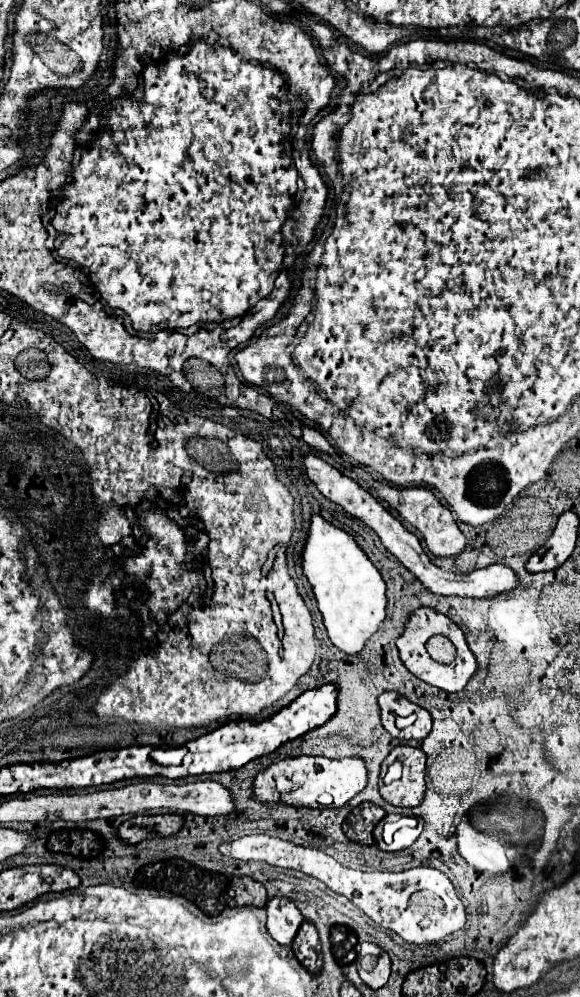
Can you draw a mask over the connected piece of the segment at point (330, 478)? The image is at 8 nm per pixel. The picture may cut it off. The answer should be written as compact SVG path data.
M307 455L303 463L305 463L305 471L307 471L309 481L311 481L329 501L341 505L349 515L361 519L367 527L371 527L371 529L381 537L385 549L387 549L391 555L395 555L395 557L423 583L423 587L429 589L431 593L435 593L435 595L445 595L445 597L457 595L457 597L483 599L483 597L495 597L495 595L499 595L499 593L503 593L503 591L515 589L517 577L515 577L513 569L509 569L509 567L505 567L505 565L489 565L489 567L485 567L485 569L475 569L475 571L471 571L471 573L449 573L449 571L443 571L443 569L435 567L435 565L429 561L429 557L425 555L425 551L421 549L419 539L417 539L413 533L409 533L389 511L385 511L369 491L365 491L365 489L359 487L353 479L341 475L337 469L333 469L329 463L325 463L323 459L319 459L319 457L315 457L315 455Z

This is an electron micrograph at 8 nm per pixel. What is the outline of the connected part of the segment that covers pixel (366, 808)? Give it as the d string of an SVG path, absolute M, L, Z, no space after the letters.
M361 803L359 807L351 809L347 819L343 821L343 833L349 835L349 839L355 843L375 845L373 829L385 815L387 813L381 807L373 803Z

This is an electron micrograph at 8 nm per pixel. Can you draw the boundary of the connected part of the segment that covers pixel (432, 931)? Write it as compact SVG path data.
M247 835L219 847L221 855L239 861L261 861L277 867L291 867L309 877L323 881L331 891L351 899L367 917L371 917L383 929L395 931L409 943L431 943L439 941L465 925L465 907L455 893L449 877L433 867L417 867L401 873L383 871L357 871L347 869L333 857L319 849L293 845L289 841L269 835Z

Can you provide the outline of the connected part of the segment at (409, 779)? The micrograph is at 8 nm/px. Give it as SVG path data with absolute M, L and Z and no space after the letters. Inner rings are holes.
M399 745L389 753L385 765L395 759L403 763L403 777L389 785L381 785L379 793L391 805L417 807L425 797L425 753L417 747Z

